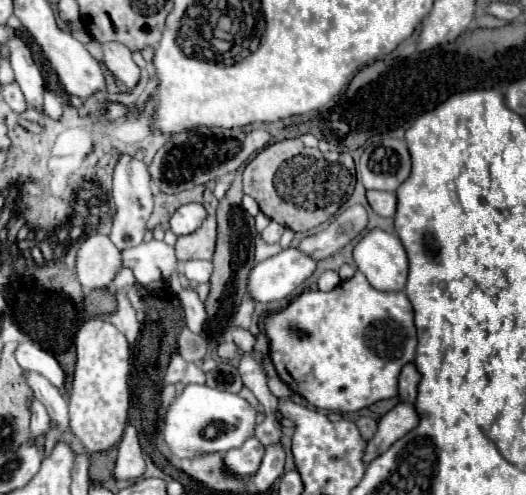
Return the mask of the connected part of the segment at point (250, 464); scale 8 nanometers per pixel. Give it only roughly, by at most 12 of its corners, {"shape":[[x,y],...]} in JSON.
{"shape":[[256,437],[224,453],[224,465],[236,475],[258,471],[264,445]]}

